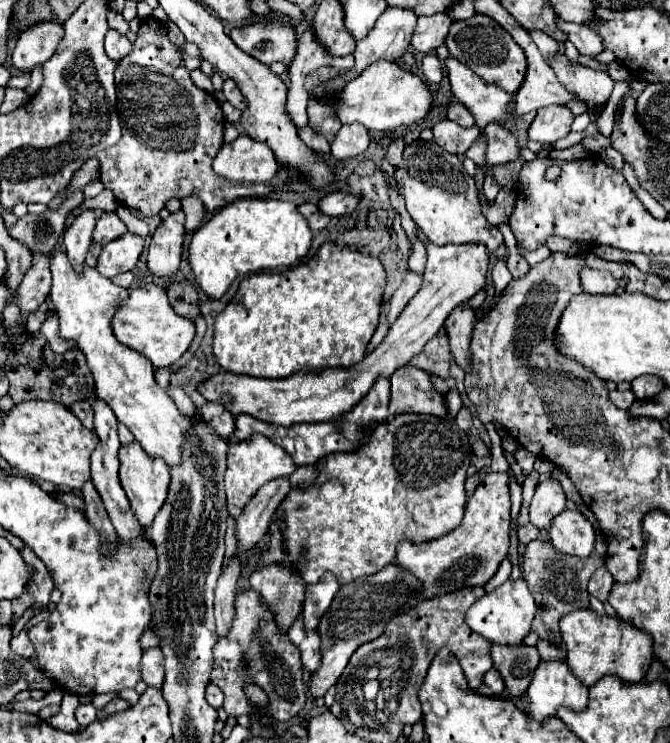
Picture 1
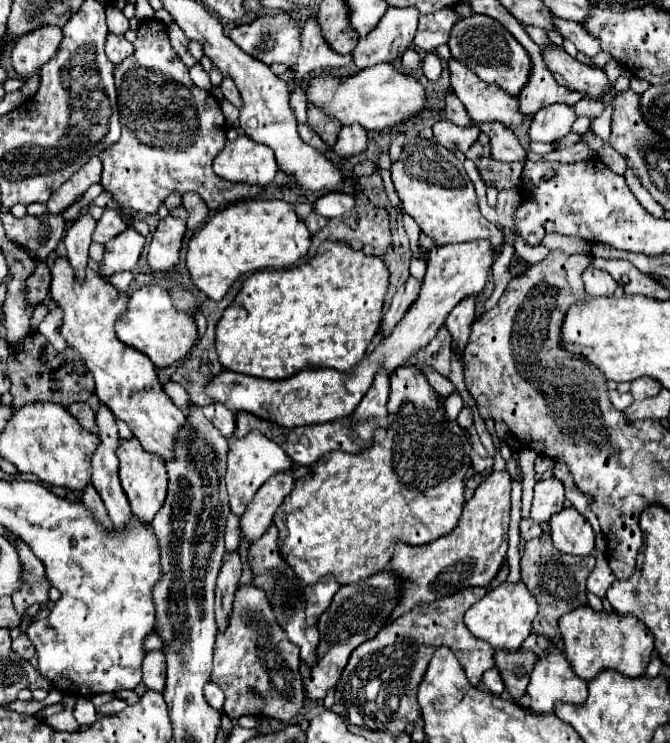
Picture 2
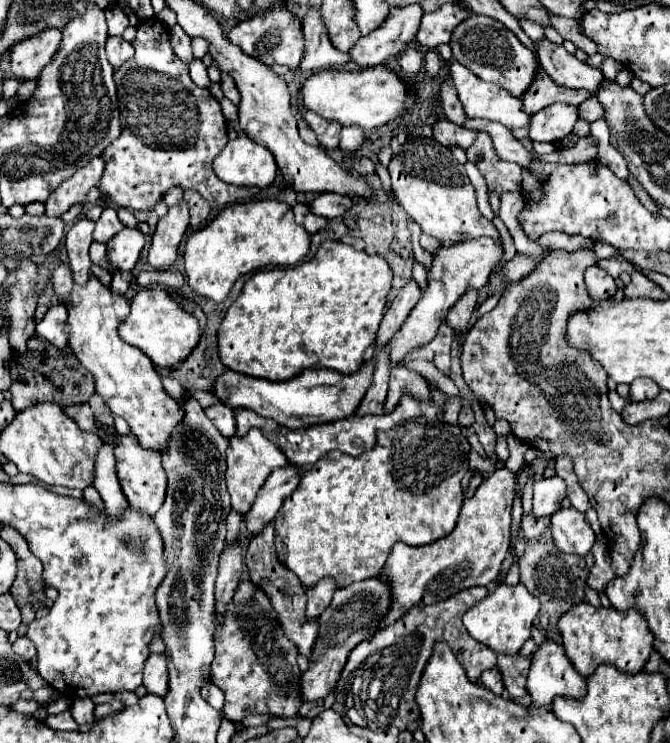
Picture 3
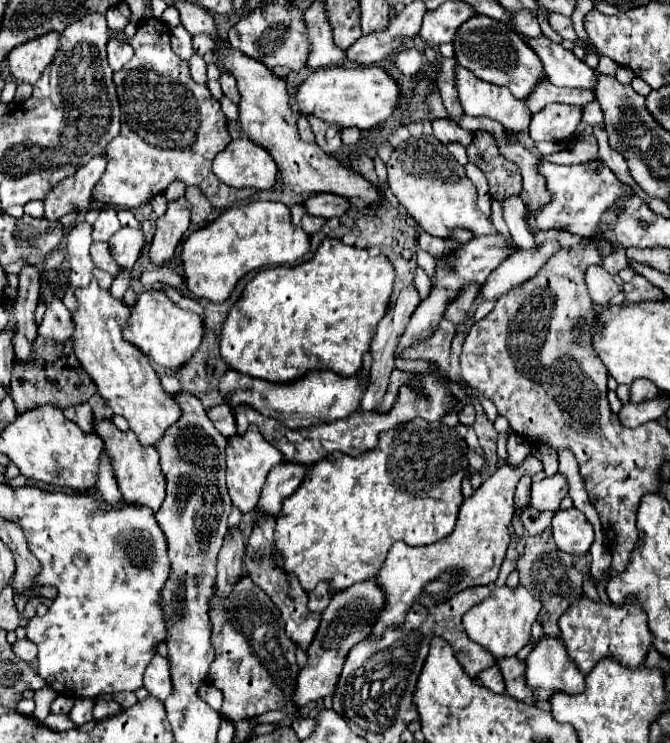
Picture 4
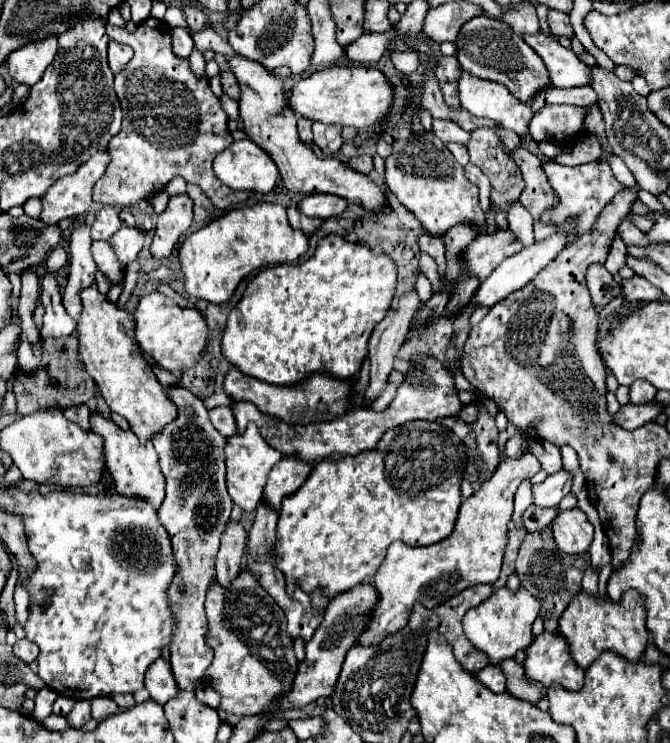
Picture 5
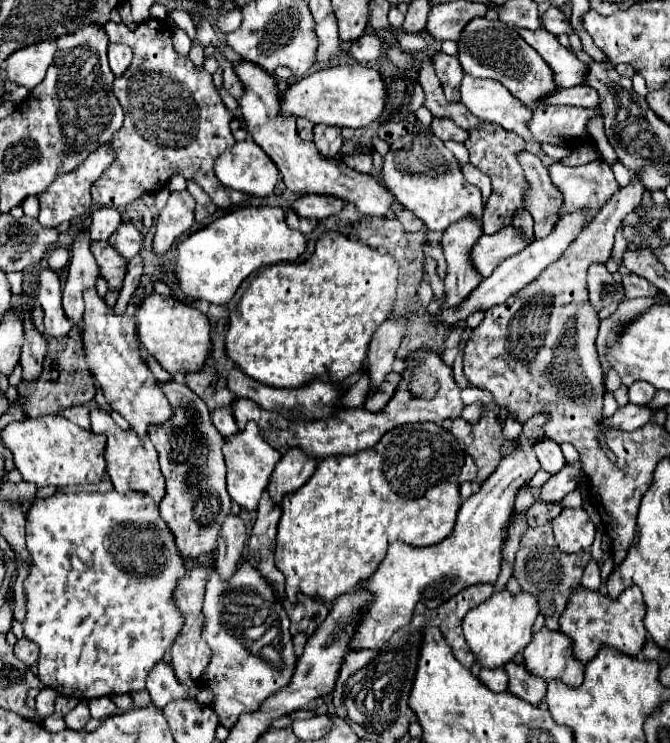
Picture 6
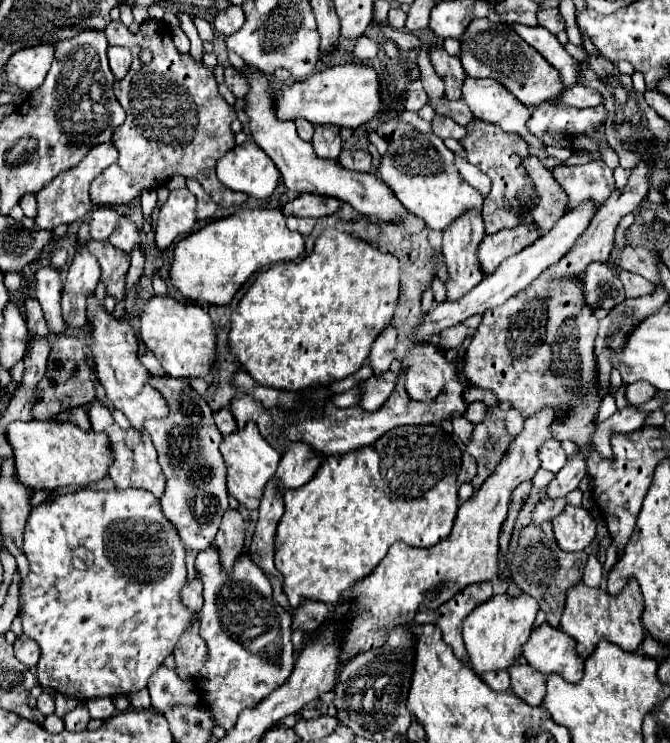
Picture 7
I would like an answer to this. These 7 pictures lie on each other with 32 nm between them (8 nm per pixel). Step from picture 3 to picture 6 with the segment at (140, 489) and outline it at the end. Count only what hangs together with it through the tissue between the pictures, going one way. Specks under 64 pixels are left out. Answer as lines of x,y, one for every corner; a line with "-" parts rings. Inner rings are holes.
94,408
90,412
92,420
92,432
94,434
104,434
106,436
106,462
108,462
108,476
114,484
116,492
142,492
154,498
156,504
162,502
164,498
164,476
158,466
158,452
154,450
150,440
140,442
136,432
132,430
122,430
108,412

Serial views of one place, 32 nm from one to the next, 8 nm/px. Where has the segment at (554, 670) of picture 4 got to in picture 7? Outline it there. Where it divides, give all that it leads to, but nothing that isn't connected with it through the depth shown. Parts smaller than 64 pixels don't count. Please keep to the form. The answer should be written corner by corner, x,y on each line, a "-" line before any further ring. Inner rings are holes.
542,624
536,628
524,646
526,662
544,676
558,674
570,684
582,680
584,660
576,656
574,640
558,628

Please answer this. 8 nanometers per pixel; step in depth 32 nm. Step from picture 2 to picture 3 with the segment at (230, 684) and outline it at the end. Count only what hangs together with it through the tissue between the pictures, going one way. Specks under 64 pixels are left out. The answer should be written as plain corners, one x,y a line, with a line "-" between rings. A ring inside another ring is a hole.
240,582
224,622
216,622
214,646
216,656
210,682
226,694
222,714
228,720
240,722
248,714
272,714
278,718
292,718
298,714
302,706
300,670
296,662
298,648
284,636
284,630
280,630
270,598
260,586

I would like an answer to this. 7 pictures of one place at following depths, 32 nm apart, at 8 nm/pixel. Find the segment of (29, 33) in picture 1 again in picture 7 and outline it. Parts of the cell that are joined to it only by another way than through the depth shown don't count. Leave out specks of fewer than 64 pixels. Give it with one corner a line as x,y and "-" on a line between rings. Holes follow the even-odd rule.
40,44
12,54
4,66
4,72
10,84
16,84
18,88
32,92
44,82
52,60
54,60
54,46

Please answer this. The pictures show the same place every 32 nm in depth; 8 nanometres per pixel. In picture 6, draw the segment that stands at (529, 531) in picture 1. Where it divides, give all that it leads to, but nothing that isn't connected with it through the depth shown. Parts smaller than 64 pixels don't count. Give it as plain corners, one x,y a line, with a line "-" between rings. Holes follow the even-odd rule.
532,504
528,510
526,510
526,522
528,522
528,528
538,528
538,526
544,526
548,522
552,522
558,514
562,512
562,506
560,504

